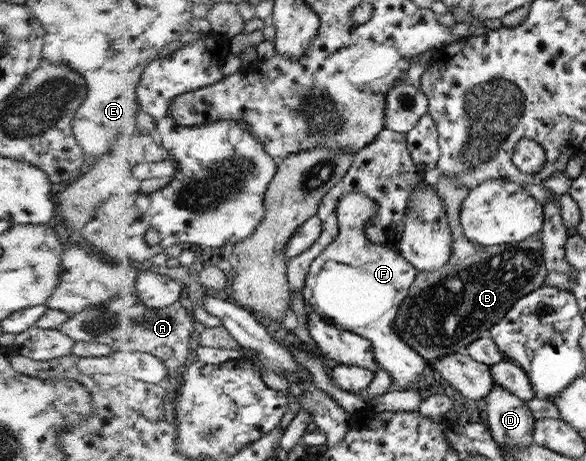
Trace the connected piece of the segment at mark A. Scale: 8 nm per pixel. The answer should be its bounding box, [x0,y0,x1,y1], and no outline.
[57,294,196,373]

